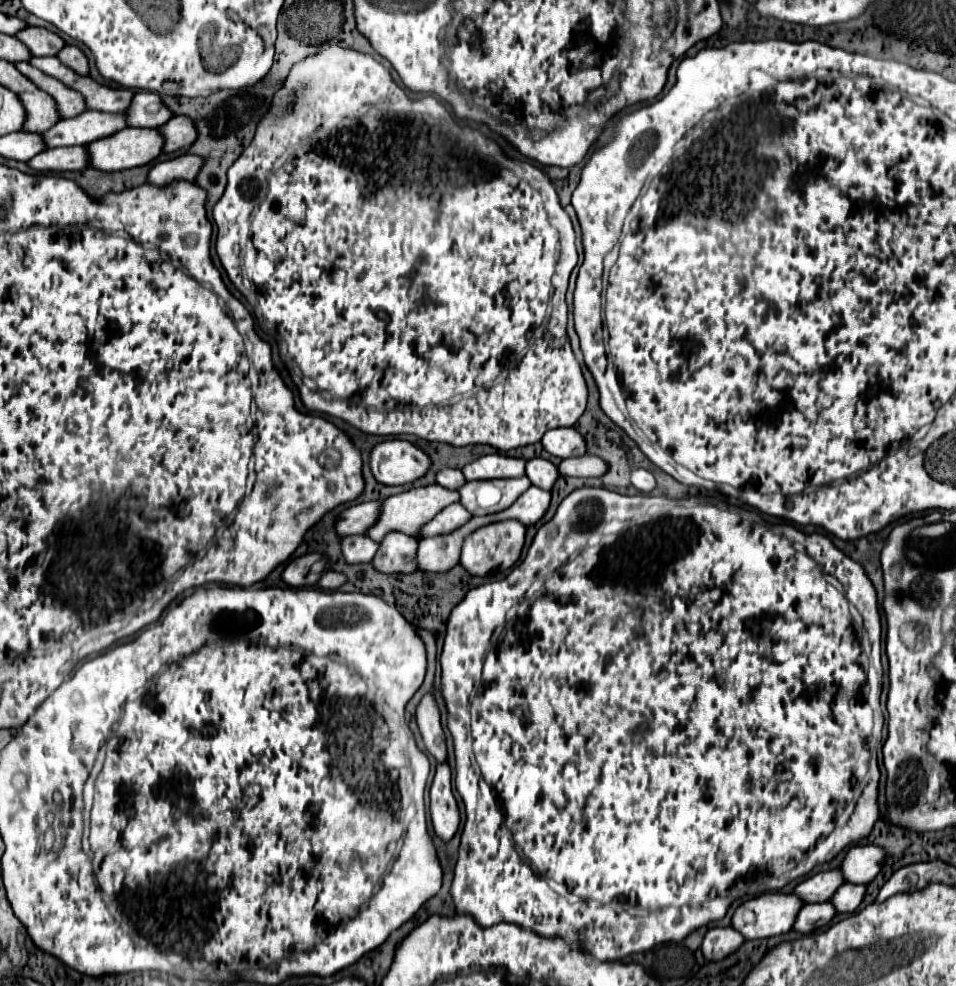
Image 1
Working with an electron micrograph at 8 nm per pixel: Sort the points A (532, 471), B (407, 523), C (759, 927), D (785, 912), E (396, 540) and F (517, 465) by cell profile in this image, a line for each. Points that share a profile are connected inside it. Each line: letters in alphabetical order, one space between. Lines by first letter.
A
B
C D
E
F

